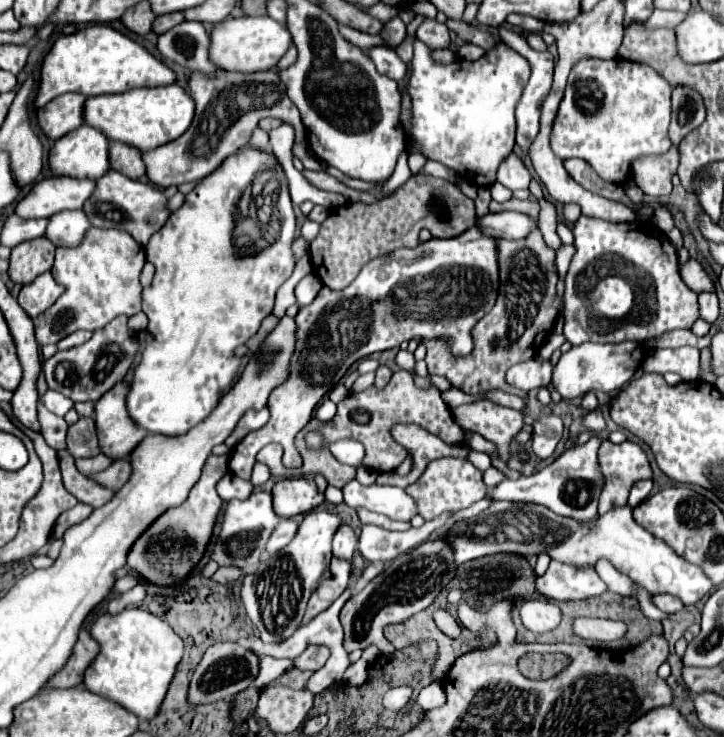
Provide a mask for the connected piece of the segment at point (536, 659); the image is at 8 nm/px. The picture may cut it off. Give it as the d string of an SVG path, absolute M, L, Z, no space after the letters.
M530 653L520 659L518 669L528 679L552 679L568 665L570 665L570 659L562 653L554 653L554 655Z

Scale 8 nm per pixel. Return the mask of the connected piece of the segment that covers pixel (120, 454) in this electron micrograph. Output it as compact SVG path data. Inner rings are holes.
M118 383L114 389L106 391L96 401L94 421L100 441L100 451L110 459L124 459L128 457L134 447L146 437L146 431L134 427L132 419L126 411L126 393L128 385Z

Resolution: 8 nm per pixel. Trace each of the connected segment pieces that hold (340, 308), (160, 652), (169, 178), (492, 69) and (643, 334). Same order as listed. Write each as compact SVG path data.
M470 227L466 233L452 237L452 239L430 239L420 243L414 249L396 249L384 257L378 257L362 267L358 277L346 287L346 297L338 299L316 299L306 307L300 307L300 317L296 315L296 343L294 343L294 357L290 359L290 375L288 379L278 385L268 397L270 421L246 435L230 453L228 469L244 481L250 481L252 467L256 463L256 453L268 443L282 445L283 462L287 468L300 468L302 457L296 449L296 435L306 423L312 419L314 407L320 399L330 393L336 383L346 375L346 371L360 361L378 351L386 351L392 347L400 347L400 343L408 339L442 339L448 343L448 349L454 359L466 357L474 349L472 341L472 327L486 315L496 303L498 287L500 287L500 273L498 273L498 239L486 237L478 227Z
M134 607L116 615L100 613L92 623L90 633L100 641L100 655L84 675L86 689L120 703L140 719L152 721L160 713L178 661L184 657L184 641L166 621Z
M216 69L212 77L192 71L188 89L196 103L196 117L190 129L182 137L144 153L146 175L150 183L162 189L188 181L202 181L208 177L222 165L226 157L248 145L252 131L258 127L262 117L276 117L284 123L292 123L298 133L298 141L304 141L304 125L300 121L300 113L286 95L286 85L272 69L256 73Z
M420 41L414 43L414 59L410 63L410 73L406 81L406 91L412 101L412 117L408 129L410 139L414 145L418 145L420 153L428 161L438 161L446 165L448 169L456 171L464 181L470 181L478 187L488 187L496 181L500 163L514 149L514 133L516 133L514 107L530 77L530 65L522 55L518 55L504 43L498 43L478 61L456 59L454 63L442 65L434 61L432 53L434 49L430 49L426 43Z
M580 215L572 227L572 233L576 253L570 261L564 295L564 337L572 345L582 345L586 341L644 341L670 329L692 327L700 317L698 295L680 277L676 249L672 247L664 231L660 231L650 221L610 223L604 219Z

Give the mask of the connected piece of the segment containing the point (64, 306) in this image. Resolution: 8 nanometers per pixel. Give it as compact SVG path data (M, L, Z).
M92 227L90 233L86 233L82 245L74 249L58 247L52 275L54 281L64 287L64 293L48 311L34 319L38 343L58 343L62 337L78 329L96 331L108 325L118 315L136 315L142 307L140 271L144 263L146 257L142 245L138 245L126 231L118 229Z

